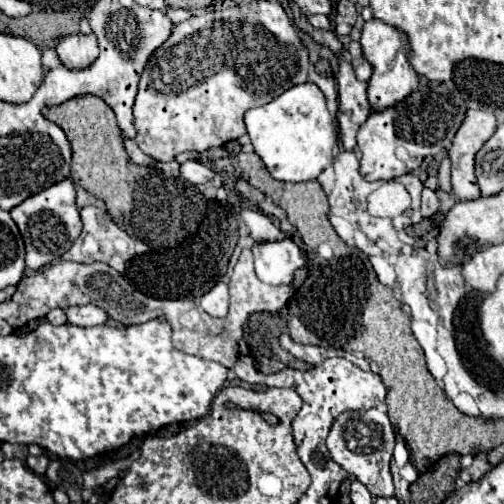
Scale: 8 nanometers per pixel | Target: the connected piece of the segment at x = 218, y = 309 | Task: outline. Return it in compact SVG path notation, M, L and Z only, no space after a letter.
M217 282L199 302L199 306L213 318L225 318L227 316L227 306L229 306L229 294L227 294L227 284Z

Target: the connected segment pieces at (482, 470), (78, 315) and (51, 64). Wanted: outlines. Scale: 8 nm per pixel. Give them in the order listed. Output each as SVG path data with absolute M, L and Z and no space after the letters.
M475 458L469 468L463 468L463 470L459 472L459 478L463 478L465 482L469 482L469 480L479 480L479 478L481 478L483 474L487 474L489 470L491 470L491 464L489 464L489 462L483 462L483 460Z
M85 304L85 306L71 306L65 310L67 312L67 322L75 326L97 326L107 322L107 312L95 304Z
M45 48L45 50L43 50L43 66L45 66L47 70L61 66L61 60L59 60L55 48Z

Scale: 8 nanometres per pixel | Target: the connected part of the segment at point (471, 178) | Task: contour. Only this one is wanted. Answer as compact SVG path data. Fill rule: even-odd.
M469 110L467 120L455 134L453 146L449 148L451 158L451 184L453 194L459 200L473 200L481 196L475 180L475 154L497 130L497 118L493 112Z

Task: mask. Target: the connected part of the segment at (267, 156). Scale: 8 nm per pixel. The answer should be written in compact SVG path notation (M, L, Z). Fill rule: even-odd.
M315 82L297 84L265 106L247 110L247 134L275 180L305 182L317 178L331 162L337 146L337 128L327 110L327 100Z

